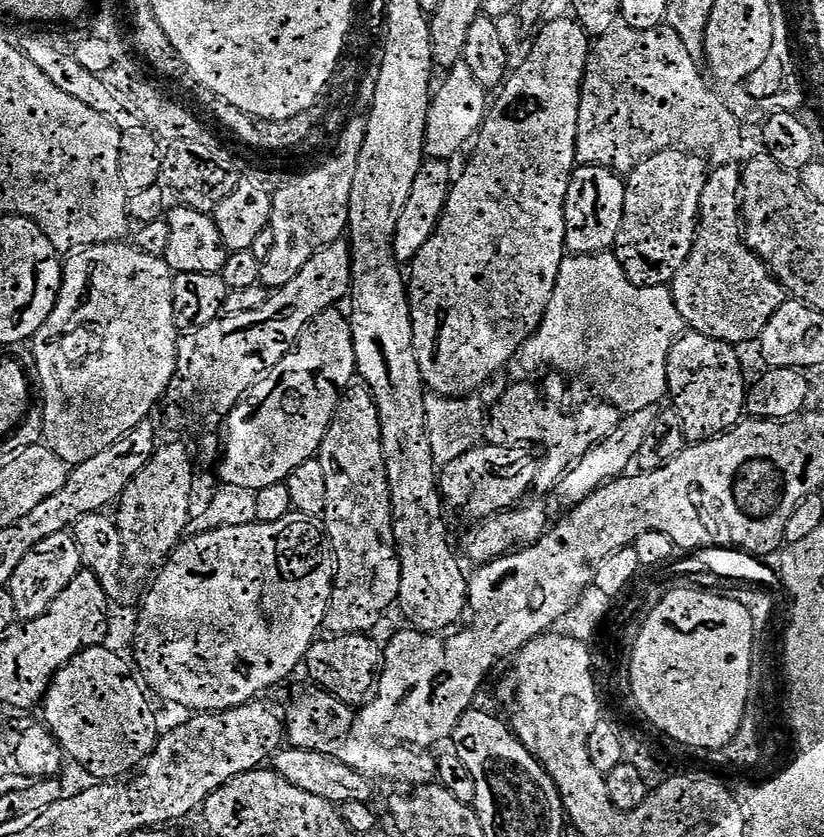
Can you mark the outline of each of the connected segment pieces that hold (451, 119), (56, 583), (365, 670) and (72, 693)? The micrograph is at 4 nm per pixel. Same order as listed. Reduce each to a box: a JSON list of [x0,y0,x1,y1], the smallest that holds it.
[[424,62,490,161],[6,531,82,621],[306,634,382,706],[42,646,158,782]]

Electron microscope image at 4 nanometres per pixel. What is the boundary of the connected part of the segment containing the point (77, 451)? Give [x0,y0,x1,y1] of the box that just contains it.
[30,241,178,466]

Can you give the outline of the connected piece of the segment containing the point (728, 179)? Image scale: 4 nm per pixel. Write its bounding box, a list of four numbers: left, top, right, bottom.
[670,164,786,346]

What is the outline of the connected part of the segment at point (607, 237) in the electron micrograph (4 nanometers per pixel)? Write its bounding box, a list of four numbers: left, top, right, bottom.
[566,164,627,256]

